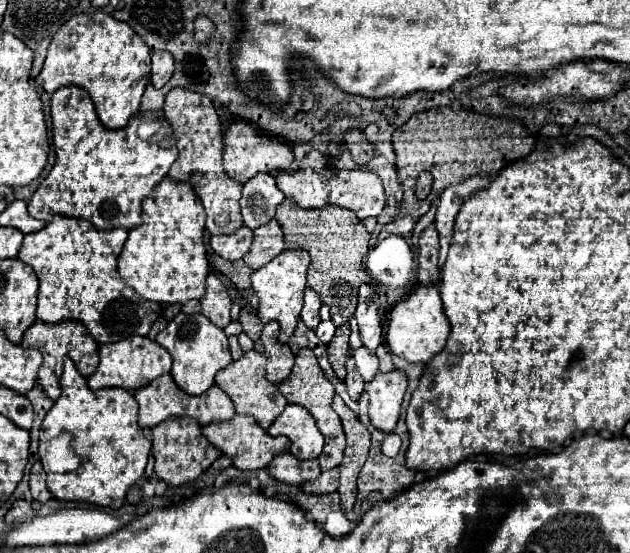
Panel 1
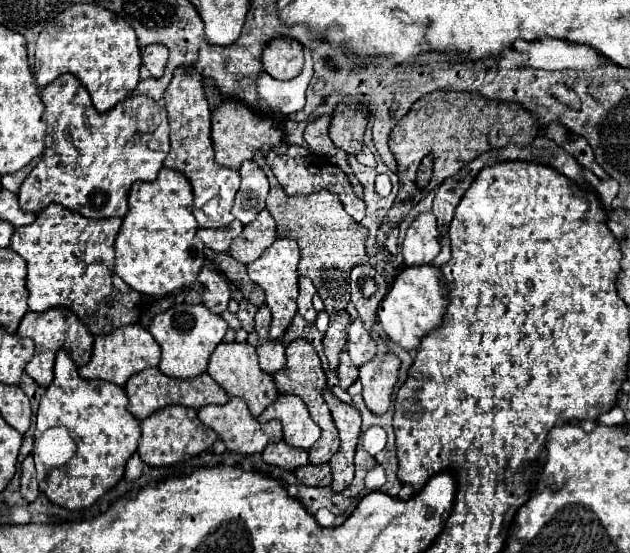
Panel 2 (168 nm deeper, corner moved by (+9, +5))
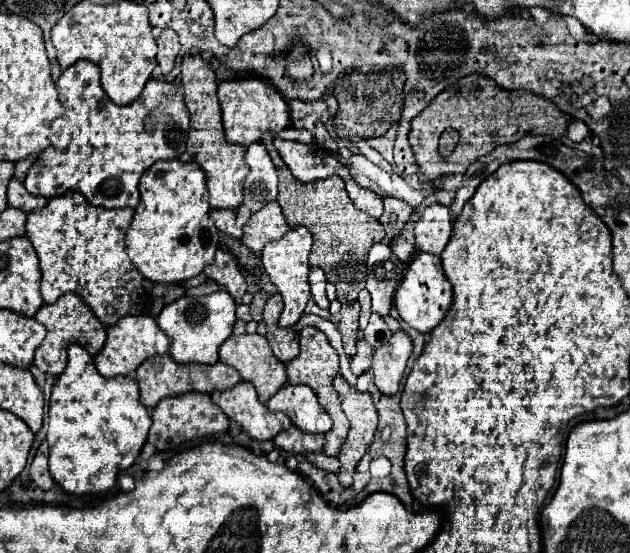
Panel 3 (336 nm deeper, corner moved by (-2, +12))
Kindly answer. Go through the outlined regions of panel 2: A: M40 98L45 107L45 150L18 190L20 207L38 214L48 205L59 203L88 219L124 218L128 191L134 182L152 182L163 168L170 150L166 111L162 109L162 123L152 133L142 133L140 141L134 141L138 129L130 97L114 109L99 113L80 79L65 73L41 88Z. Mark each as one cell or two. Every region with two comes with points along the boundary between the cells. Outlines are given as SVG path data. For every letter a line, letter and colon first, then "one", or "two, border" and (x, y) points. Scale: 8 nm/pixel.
A: one

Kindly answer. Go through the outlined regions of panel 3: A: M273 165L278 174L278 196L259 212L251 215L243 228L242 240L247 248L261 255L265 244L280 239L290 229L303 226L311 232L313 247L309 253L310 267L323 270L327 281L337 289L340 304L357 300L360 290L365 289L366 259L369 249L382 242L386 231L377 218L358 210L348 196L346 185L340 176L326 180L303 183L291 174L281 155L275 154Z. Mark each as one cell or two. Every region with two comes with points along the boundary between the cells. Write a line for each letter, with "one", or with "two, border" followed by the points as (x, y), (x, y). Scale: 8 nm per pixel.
A: two, border (276, 200), (281, 209), (282, 216), (290, 228)

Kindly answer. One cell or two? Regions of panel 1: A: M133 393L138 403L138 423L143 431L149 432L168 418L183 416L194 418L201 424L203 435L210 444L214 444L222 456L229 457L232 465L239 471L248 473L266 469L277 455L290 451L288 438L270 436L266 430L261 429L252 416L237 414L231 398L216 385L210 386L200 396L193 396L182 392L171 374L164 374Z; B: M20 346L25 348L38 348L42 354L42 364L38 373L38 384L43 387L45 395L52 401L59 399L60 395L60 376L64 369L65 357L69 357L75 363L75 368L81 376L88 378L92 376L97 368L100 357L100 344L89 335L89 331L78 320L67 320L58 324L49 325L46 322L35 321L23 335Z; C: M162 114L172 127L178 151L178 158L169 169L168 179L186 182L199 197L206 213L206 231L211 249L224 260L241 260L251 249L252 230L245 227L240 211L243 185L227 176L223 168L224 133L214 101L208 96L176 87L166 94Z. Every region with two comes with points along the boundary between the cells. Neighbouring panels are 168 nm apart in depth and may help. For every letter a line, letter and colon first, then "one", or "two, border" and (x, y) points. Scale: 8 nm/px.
A: two, border (236, 413), (228, 419), (216, 420), (202, 427)
B: one
C: two, border (244, 225), (241, 225), (232, 233), (209, 235)

